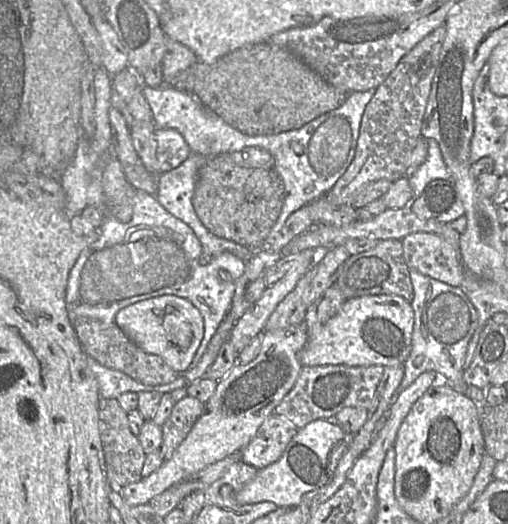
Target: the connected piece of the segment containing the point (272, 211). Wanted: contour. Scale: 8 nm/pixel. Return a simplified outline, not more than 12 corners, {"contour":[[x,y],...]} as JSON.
{"contour":[[230,153],[200,168],[192,204],[213,235],[255,252],[283,180]]}

